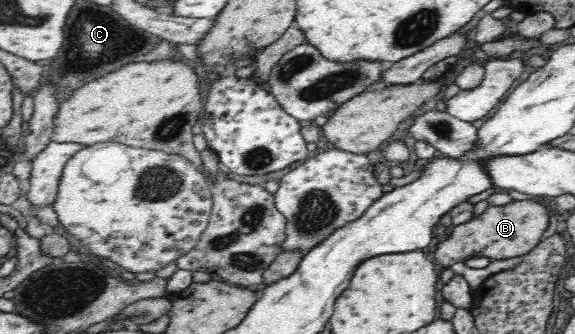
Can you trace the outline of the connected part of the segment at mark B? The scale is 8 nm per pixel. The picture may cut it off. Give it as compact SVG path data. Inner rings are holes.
M512 200L507 205L491 205L480 216L451 227L447 238L437 244L434 261L436 265L449 268L469 257L488 257L490 261L522 257L542 240L548 225L548 207L535 200Z

